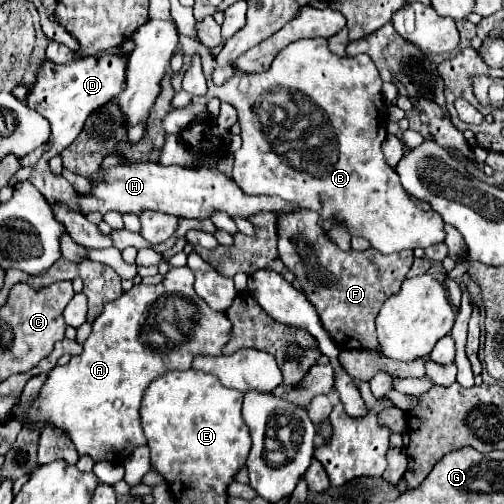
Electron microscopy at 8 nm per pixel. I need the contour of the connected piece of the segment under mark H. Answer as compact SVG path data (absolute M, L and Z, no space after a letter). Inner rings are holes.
M121 164L107 172L99 170L91 176L95 180L95 188L91 196L83 196L79 200L81 212L89 214L93 210L105 214L109 210L117 210L121 214L137 214L141 210L155 210L155 208L167 208L161 210L165 214L183 216L183 218L211 218L215 212L227 212L231 218L251 218L259 212L275 212L275 214L289 214L297 210L291 202L285 202L281 198L271 196L251 196L245 194L233 178L227 174L221 174L217 170L205 170L205 168L183 168L183 166L161 166L161 164Z

